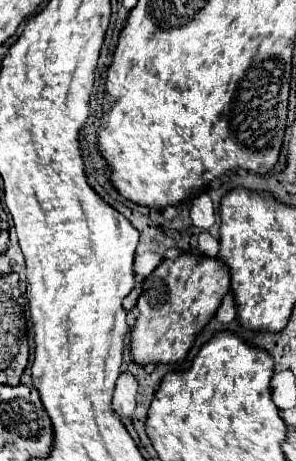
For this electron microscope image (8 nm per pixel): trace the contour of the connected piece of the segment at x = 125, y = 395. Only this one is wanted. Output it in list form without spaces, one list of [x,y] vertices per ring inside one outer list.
[[[123,371],[117,377],[115,383],[115,393],[113,393],[113,411],[121,417],[131,417],[135,409],[135,395],[137,395],[137,379],[129,373]]]

